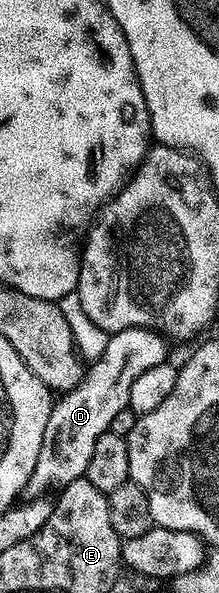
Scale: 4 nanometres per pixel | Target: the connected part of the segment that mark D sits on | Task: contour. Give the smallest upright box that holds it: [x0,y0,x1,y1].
[23,328,168,501]

